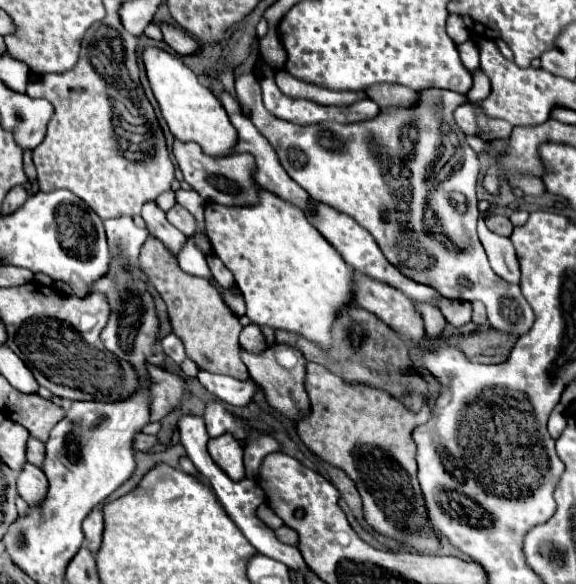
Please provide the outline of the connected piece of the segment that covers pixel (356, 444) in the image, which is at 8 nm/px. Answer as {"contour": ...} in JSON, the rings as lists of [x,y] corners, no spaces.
{"contour":[[[311,362],[307,364],[305,390],[309,394],[311,410],[307,416],[297,420],[297,434],[301,436],[303,444],[309,450],[313,450],[319,458],[349,474],[349,478],[355,482],[363,498],[365,520],[377,532],[391,536],[399,542],[405,542],[417,550],[425,550],[425,552],[439,550],[439,538],[431,530],[431,524],[427,520],[427,510],[417,480],[417,464],[415,464],[417,450],[415,450],[415,442],[411,440],[411,430],[417,424],[425,424],[429,420],[429,406],[425,406],[425,412],[421,410],[419,414],[415,414],[385,390],[363,384],[347,384],[341,376],[335,376],[327,368]]]}

